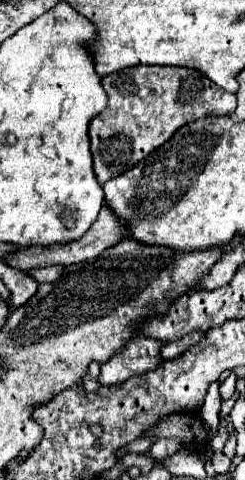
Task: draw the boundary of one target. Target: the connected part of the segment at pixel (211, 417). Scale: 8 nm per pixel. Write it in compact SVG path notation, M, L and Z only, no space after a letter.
M216 380L210 384L207 389L203 405L200 409L200 417L204 420L204 426L212 439L217 434L219 424L219 413L222 404L222 398L219 392L220 382Z

